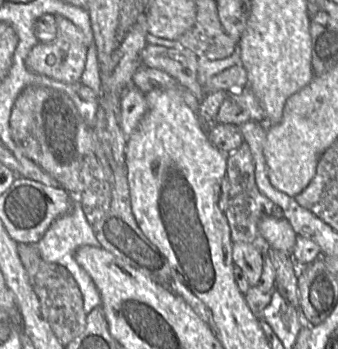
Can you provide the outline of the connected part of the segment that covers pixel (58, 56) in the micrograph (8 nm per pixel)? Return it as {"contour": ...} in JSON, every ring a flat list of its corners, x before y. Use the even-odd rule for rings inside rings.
{"contour":[[56,16,56,38,50,42,38,43,31,49,26,58,26,66,33,72,45,75,64,83,77,83,81,80,85,68,88,47,83,31,69,19]]}

